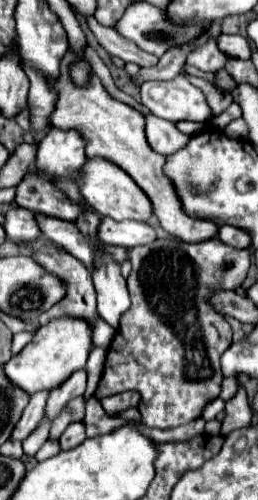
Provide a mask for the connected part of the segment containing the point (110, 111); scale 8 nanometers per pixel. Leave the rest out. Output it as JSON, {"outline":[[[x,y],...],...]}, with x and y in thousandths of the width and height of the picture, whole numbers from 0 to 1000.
{"outline":[[[260,98],[252,114],[236,118],[236,134],[229,134],[229,154],[221,158],[190,158],[198,174],[213,174],[221,182],[221,202],[213,202],[213,222],[198,226],[198,254],[244,258],[244,262],[306,262],[306,270],[322,270],[329,278],[329,302],[345,314],[399,314],[399,318],[430,318],[446,330],[461,330],[484,346],[500,346],[500,354],[554,378],[554,386],[578,394],[585,410],[593,410],[593,430],[616,438],[624,454],[725,486],[771,486],[771,482],[802,482],[818,474],[841,470],[841,450],[818,442],[787,442],[787,438],[740,438],[702,406],[694,394],[678,390],[678,378],[663,370],[663,362],[632,350],[632,330],[624,330],[624,310],[601,306],[578,286],[562,282],[562,238],[539,222],[523,222],[516,214],[438,198],[415,178],[399,174],[399,166],[384,162],[376,150],[345,150],[329,170],[291,170],[267,158],[267,134],[275,126],[291,126],[298,110],[291,102]]]}

